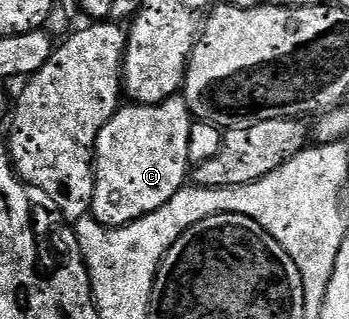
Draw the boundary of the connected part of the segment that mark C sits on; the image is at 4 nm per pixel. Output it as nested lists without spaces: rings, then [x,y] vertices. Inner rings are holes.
[[[185,98],[165,99],[163,103],[135,103],[119,106],[114,116],[100,129],[94,146],[94,200],[90,215],[102,226],[124,227],[164,205],[182,187],[187,186],[190,163],[190,138],[195,120]]]

